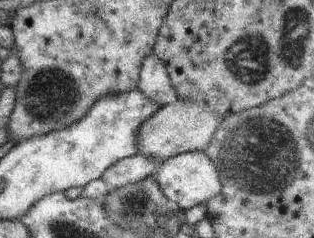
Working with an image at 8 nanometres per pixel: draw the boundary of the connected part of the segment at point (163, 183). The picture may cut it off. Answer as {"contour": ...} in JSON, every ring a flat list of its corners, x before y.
{"contour":[[184,152,171,157,157,168,155,178,162,193,175,203,177,209,187,210,196,205,207,204,221,192,216,166,204,152]]}

